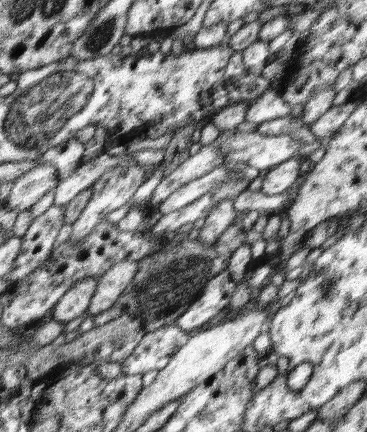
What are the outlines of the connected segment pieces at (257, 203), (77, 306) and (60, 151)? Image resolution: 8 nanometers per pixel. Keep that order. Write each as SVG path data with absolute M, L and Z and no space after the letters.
M262 189L244 190L236 196L234 209L237 213L258 211L260 214L283 212L285 204L292 196L292 189L286 189L277 195L266 195Z
M86 278L78 282L56 305L53 318L68 323L88 313L99 287L98 278Z
M78 138L70 139L68 142L54 148L36 160L43 164L52 163L60 169L60 178L66 179L81 167L82 158L86 156L86 143L80 142Z

